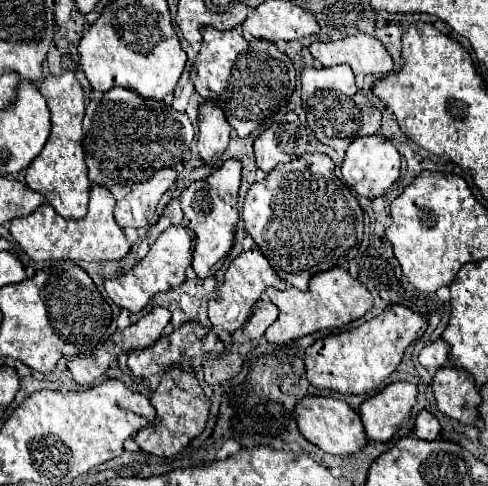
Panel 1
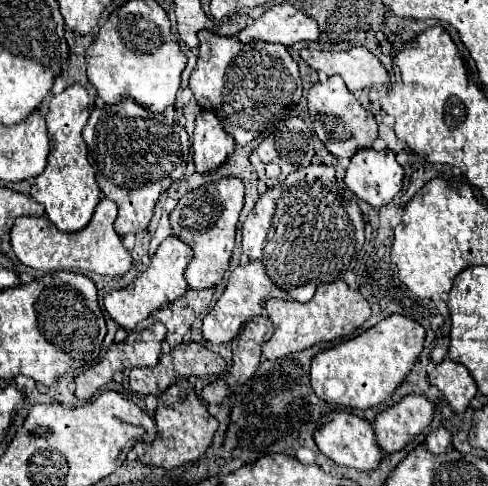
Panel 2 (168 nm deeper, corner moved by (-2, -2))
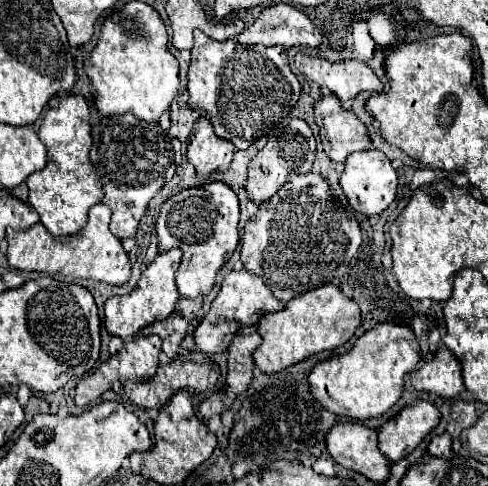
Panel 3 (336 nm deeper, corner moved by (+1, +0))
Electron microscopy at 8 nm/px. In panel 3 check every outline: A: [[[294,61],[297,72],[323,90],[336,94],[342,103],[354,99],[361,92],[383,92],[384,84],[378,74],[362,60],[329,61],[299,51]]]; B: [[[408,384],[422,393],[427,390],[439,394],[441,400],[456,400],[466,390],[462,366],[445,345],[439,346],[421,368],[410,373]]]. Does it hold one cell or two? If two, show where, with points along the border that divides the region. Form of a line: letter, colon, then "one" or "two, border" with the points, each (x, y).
A: one
B: one

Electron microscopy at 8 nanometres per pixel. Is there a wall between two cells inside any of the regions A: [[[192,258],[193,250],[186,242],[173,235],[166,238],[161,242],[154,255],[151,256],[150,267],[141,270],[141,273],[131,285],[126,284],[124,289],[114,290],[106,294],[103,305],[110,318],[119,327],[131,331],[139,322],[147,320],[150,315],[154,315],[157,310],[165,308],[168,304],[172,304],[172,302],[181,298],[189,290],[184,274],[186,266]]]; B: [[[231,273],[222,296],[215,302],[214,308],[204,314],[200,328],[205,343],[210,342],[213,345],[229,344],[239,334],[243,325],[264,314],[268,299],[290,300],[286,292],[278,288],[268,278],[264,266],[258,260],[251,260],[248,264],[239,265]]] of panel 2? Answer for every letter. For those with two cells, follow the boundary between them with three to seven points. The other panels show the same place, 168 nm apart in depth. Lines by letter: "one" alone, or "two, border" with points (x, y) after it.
A: one
B: one

